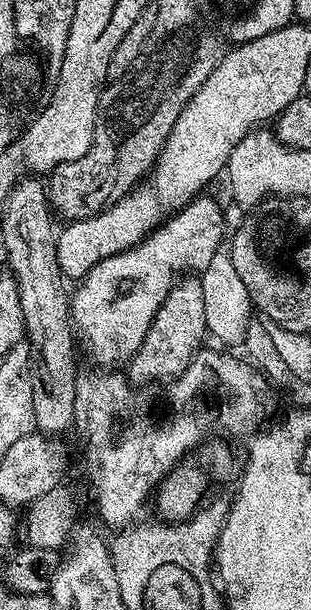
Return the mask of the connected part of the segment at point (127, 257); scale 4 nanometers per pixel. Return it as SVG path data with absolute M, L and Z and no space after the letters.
M198 197L178 208L169 216L170 219L154 228L141 243L129 247L127 251L116 253L107 259L101 259L98 264L85 276L78 287L73 288L70 295L70 317L73 330L77 338L86 346L86 351L95 359L97 366L102 369L118 369L121 365L129 364L130 358L140 349L152 321L156 317L156 309L164 301L164 297L173 289L176 280L183 273L200 273L211 266L218 255L218 250L223 250L224 240L228 235L226 219L222 216L222 207L214 199Z

